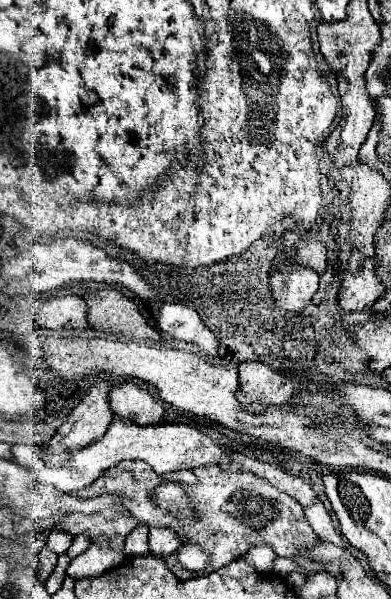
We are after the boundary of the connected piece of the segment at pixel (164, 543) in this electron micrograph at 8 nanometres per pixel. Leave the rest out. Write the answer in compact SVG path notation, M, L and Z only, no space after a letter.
M152 527L148 545L150 545L152 555L162 557L162 555L174 553L174 549L178 549L178 535L166 527Z

